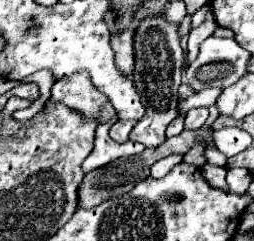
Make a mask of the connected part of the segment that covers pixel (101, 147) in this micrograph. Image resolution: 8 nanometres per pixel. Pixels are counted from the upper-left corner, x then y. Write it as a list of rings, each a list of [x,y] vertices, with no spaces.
[[[113,116],[111,120],[103,122],[97,126],[97,134],[95,134],[95,146],[91,150],[91,154],[85,158],[83,162],[83,170],[85,172],[91,172],[95,168],[101,168],[101,166],[107,166],[109,162],[121,158],[121,156],[135,156],[139,154],[145,146],[139,144],[139,142],[125,142],[125,144],[117,144],[115,140],[111,140],[109,136],[109,128],[111,124],[115,124],[115,120],[119,120],[117,116]]]

